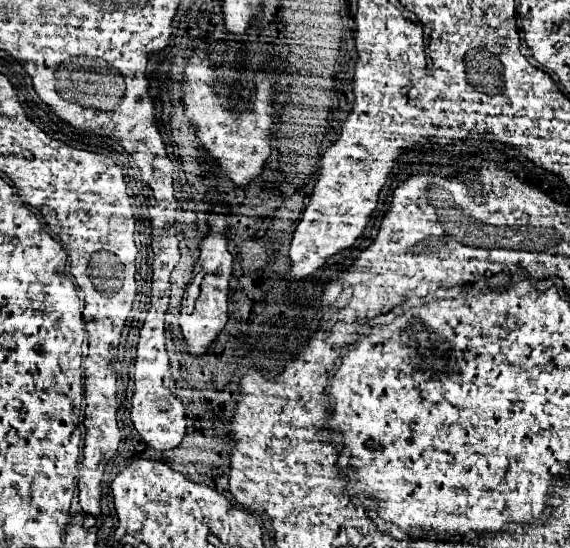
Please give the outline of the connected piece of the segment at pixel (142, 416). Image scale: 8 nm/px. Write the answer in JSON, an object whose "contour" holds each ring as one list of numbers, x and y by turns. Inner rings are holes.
{"contour":[[166,353,162,359,158,355,156,359,136,361,134,393,131,402,131,409,134,409,132,423,134,423,136,431,140,433,140,437,156,451,166,451,166,449,178,447,184,437,184,431,186,431,186,411,184,411,182,401,174,395,174,388,176,388,176,382,172,378]]}

